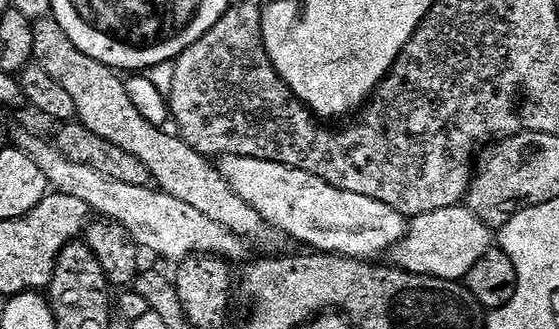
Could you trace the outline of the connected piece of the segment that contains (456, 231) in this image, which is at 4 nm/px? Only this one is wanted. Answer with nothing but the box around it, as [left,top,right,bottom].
[391,204,494,283]

